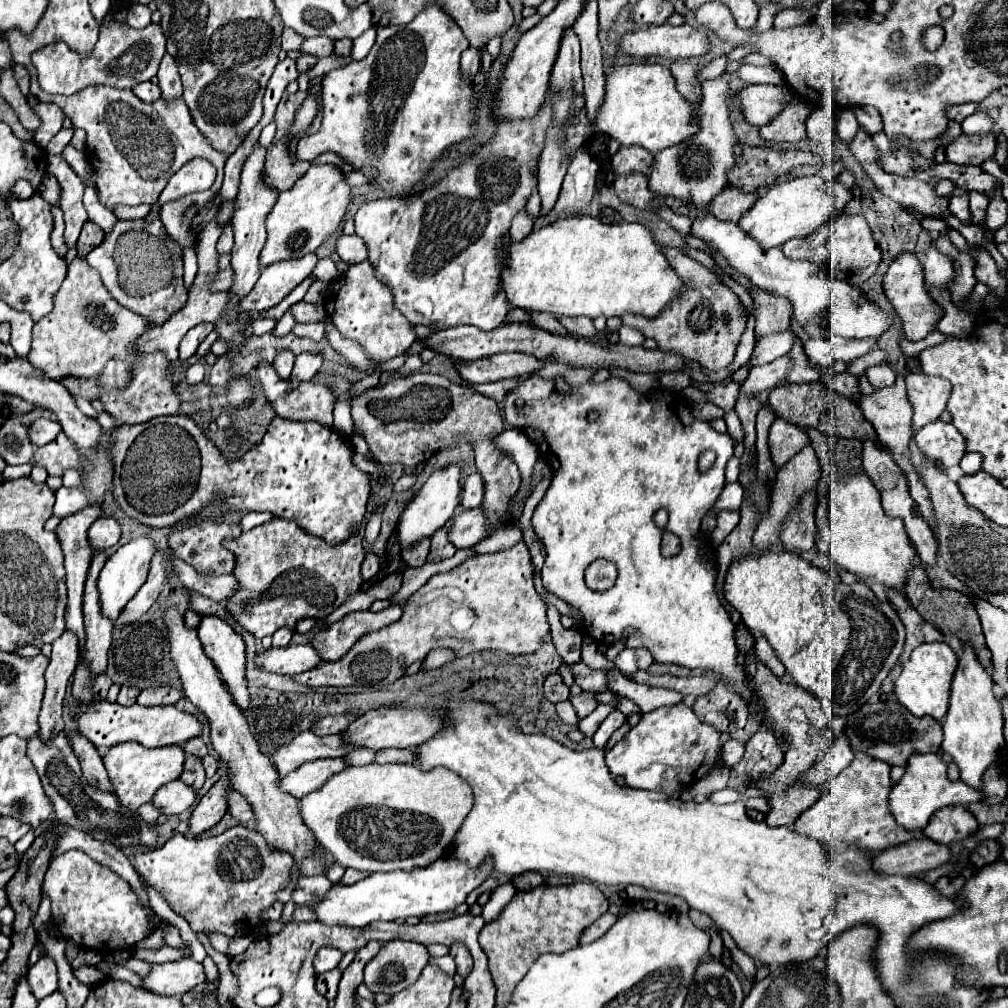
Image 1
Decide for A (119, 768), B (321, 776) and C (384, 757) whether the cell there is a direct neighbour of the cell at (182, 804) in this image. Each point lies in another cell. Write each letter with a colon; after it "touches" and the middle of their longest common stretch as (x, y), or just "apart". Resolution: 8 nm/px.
A: touches (163, 785)
B: apart
C: apart

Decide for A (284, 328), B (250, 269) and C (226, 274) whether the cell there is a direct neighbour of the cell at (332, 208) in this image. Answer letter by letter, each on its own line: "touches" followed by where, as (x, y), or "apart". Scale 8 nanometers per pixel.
A: apart
B: touches (266, 231)
C: apart

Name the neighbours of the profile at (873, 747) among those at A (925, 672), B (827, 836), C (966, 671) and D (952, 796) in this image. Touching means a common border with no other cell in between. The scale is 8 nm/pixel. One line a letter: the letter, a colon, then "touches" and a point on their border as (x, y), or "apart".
A: touches (913, 713)
B: touches (874, 757)
C: touches (942, 736)
D: touches (919, 754)

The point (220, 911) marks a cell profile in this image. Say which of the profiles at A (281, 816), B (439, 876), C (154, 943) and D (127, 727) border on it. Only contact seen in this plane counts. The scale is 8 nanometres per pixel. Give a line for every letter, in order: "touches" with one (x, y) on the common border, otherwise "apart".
A: touches (272, 846)
B: touches (322, 897)
C: apart
D: apart

